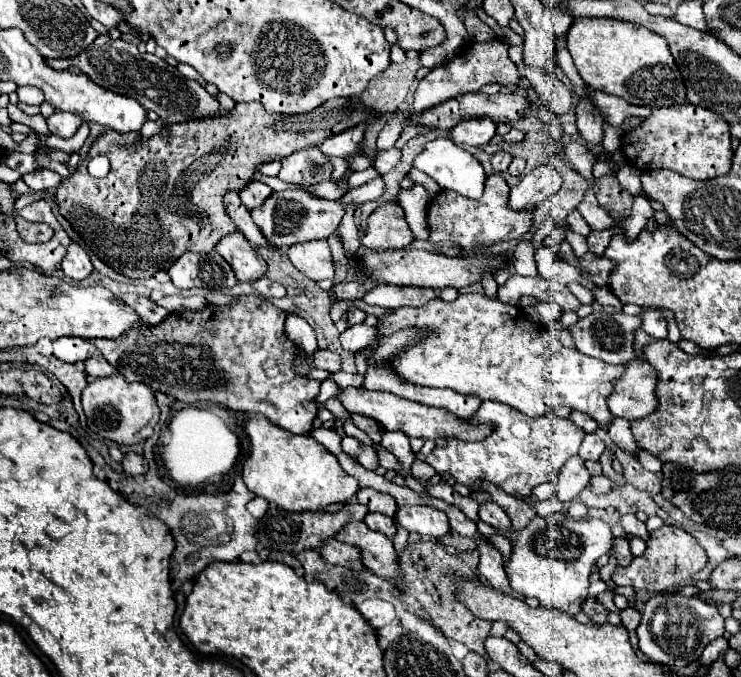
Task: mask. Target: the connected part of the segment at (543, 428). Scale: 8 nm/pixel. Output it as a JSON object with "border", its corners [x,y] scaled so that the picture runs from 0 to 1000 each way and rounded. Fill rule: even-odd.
{"border":[[[656,591],[648,600],[648,609],[637,614],[640,626],[664,626],[667,635],[661,647],[650,653],[623,653],[623,650],[602,650],[602,659],[588,659],[575,682],[591,700],[607,700],[615,712],[623,712],[645,724],[642,709],[661,709],[675,718],[680,727],[696,733],[715,733],[718,721],[750,709],[758,685],[780,671],[780,662],[791,644],[791,638],[775,629],[767,617],[753,617],[748,612],[737,612],[729,617],[715,617],[699,609],[691,600],[683,600],[669,591]]]}

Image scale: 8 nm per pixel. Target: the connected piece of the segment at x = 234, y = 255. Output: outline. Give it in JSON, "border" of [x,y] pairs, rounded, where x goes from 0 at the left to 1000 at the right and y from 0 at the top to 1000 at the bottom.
{"border":[[[324,343],[308,346],[302,355],[297,355],[291,372],[313,393],[324,417],[343,417],[359,405],[356,384],[345,375],[345,369]]]}

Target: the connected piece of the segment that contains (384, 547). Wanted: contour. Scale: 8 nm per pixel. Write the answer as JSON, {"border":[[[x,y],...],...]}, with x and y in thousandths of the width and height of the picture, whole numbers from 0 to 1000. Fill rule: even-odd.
{"border":[[[489,768],[470,771],[453,792],[453,798],[486,809],[489,833],[502,842],[507,851],[540,866],[534,851],[534,812],[526,795],[513,786],[499,783]]]}

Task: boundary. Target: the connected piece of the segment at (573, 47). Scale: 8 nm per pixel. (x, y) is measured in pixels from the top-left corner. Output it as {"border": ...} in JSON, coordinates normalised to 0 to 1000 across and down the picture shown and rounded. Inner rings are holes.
{"border":[[[777,27],[764,50],[764,71],[780,100],[780,109],[785,112],[791,127],[799,133],[812,133],[812,136],[837,142],[850,154],[874,157],[874,160],[893,160],[893,157],[926,151],[926,130],[918,112],[918,103],[907,89],[899,59],[893,53],[885,53],[883,47],[874,47],[872,41],[864,41],[858,35],[842,35],[837,30]]]}

